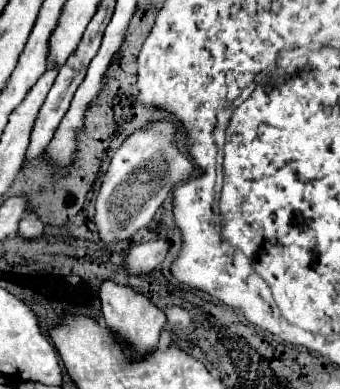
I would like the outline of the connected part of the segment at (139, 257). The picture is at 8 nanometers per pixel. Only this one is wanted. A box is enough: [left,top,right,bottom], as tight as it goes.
[123,240,169,276]

